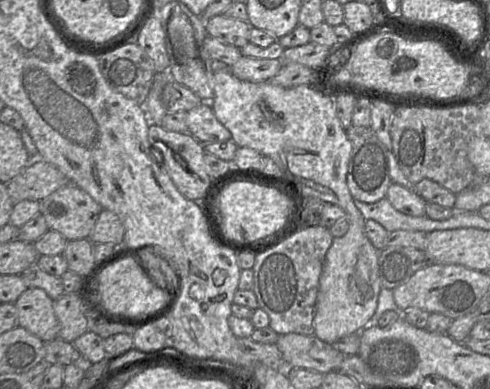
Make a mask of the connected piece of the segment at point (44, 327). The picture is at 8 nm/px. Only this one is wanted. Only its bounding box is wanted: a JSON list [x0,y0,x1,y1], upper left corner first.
[16,287,59,342]

